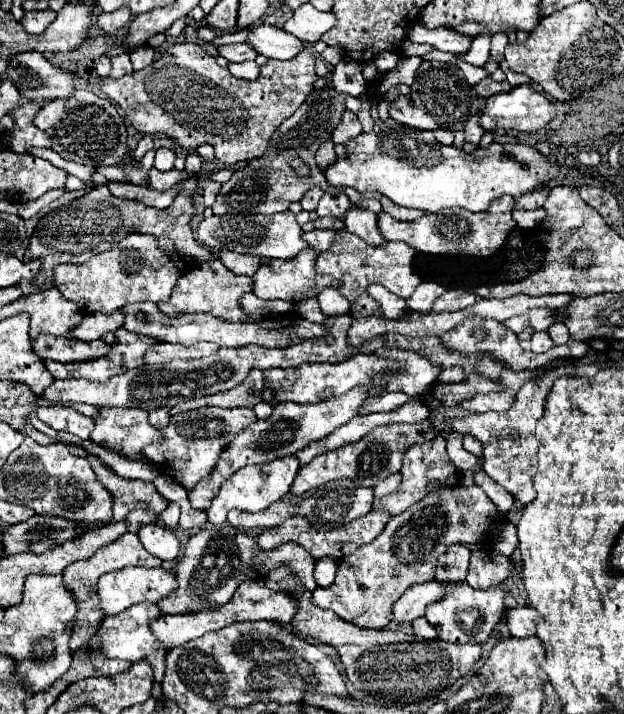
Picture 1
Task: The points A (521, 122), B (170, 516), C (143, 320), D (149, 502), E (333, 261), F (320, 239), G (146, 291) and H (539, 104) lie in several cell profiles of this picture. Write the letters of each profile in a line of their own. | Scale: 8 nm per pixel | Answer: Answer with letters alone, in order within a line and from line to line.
A H
B
C
D
E
F
G

